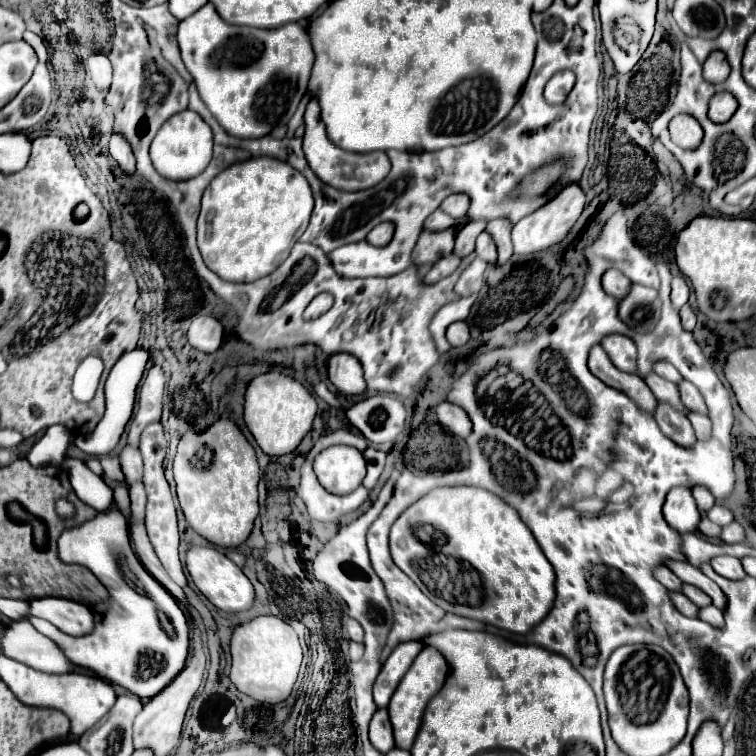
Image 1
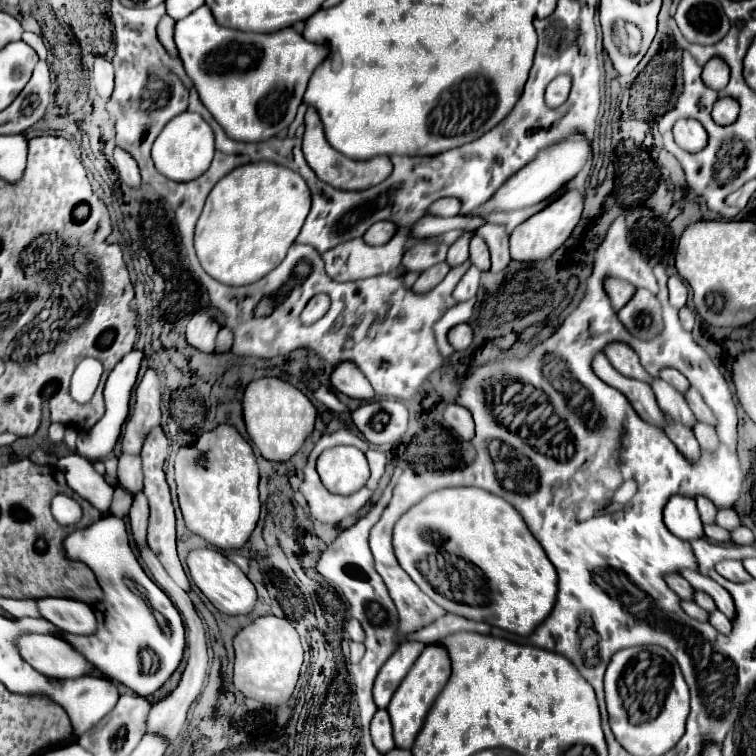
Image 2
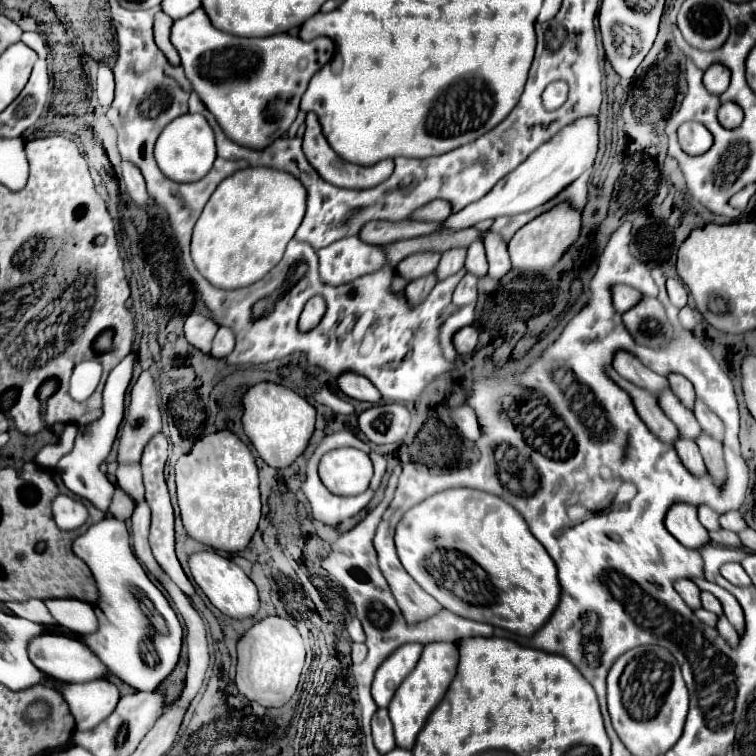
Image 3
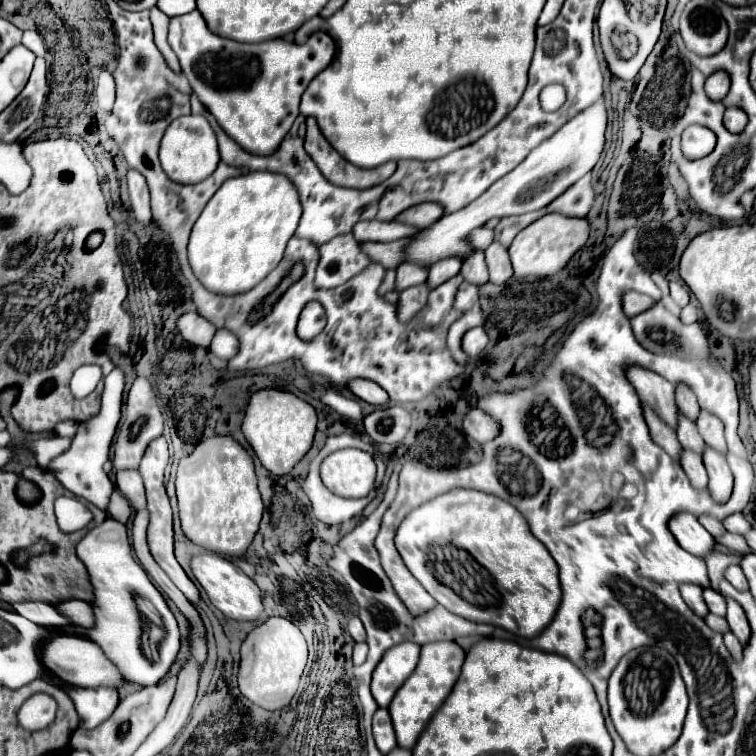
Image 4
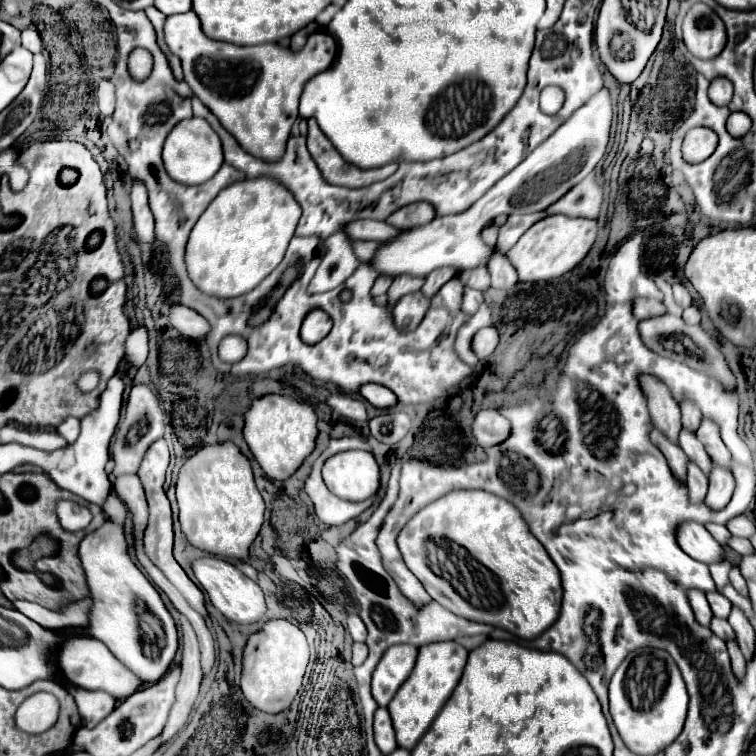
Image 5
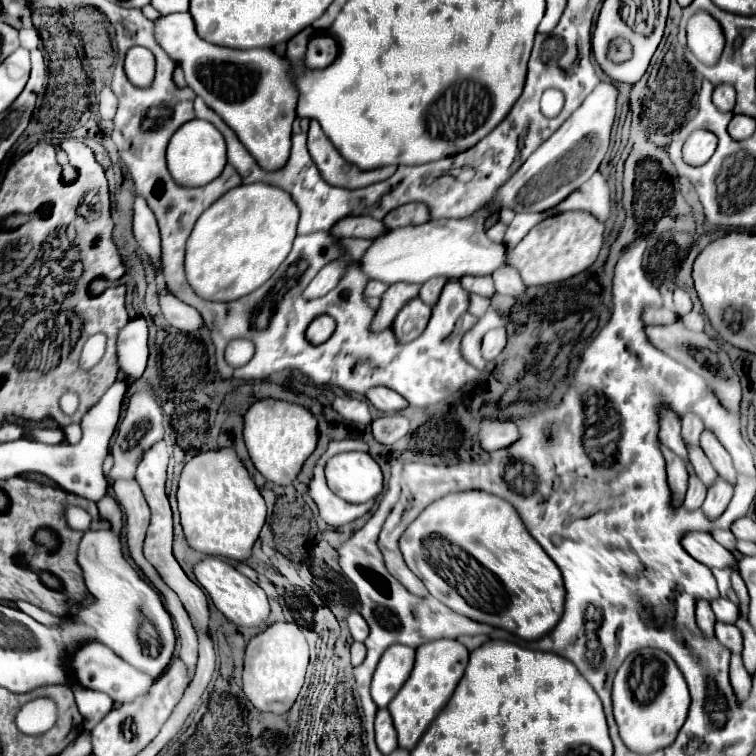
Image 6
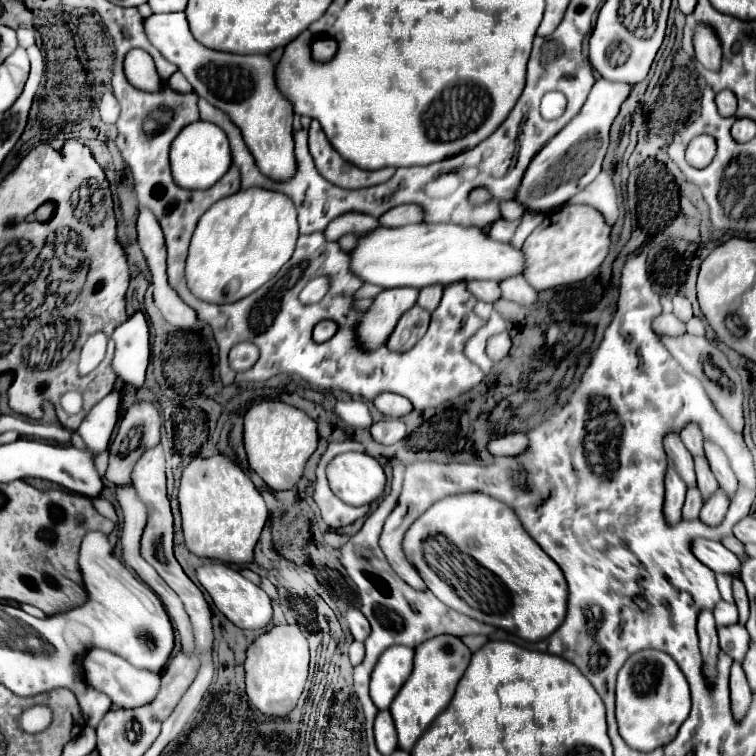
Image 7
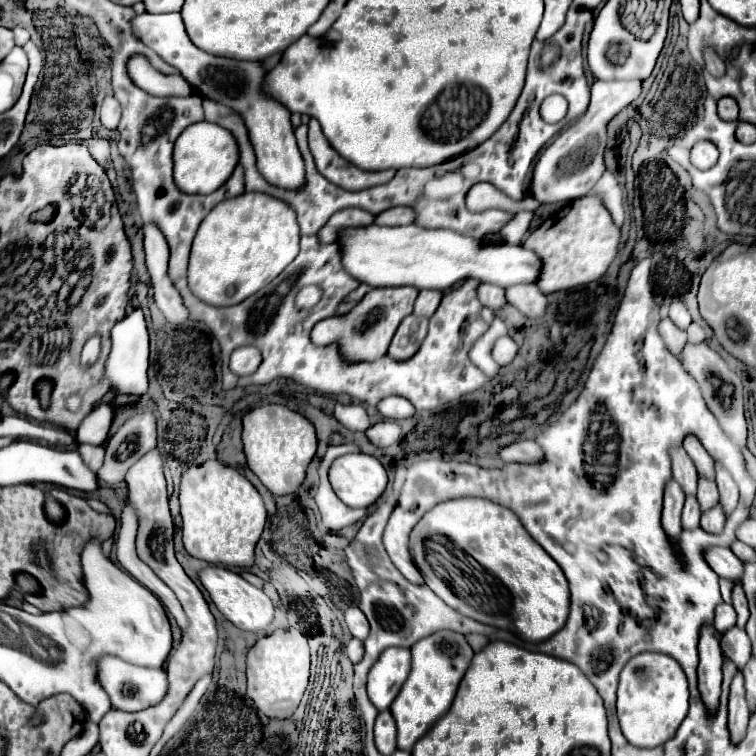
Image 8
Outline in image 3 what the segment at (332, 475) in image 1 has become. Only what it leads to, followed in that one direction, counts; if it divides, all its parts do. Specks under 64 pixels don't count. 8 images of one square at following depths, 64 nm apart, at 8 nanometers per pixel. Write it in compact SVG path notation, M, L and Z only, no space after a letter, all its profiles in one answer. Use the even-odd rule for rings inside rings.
M338 448L320 460L320 480L338 496L358 496L366 492L372 474L370 456L358 448Z

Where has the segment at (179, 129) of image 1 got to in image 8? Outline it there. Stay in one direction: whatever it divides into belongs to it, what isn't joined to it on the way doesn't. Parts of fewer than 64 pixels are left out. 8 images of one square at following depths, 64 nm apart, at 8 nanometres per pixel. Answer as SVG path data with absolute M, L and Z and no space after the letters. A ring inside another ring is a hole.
M198 122L186 128L174 146L174 182L178 190L186 194L212 194L222 186L238 166L238 144L230 130L212 124Z

